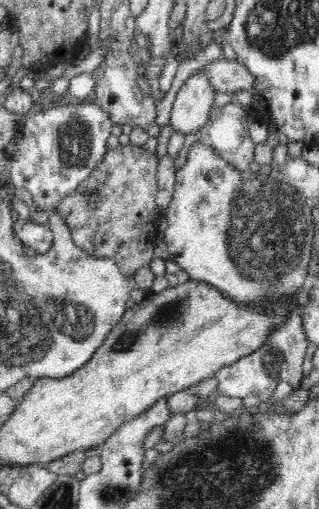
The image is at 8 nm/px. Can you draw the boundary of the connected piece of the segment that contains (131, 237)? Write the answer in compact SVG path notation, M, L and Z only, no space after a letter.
M120 145L116 149L106 150L100 166L97 166L88 179L68 197L64 197L55 208L60 218L67 223L76 246L87 250L94 257L111 258L119 264L124 275L134 275L138 269L148 266L153 260L153 250L156 249L158 240L162 238L161 233L157 232L156 222L159 216L154 207L158 161L157 154L150 153L146 147Z

